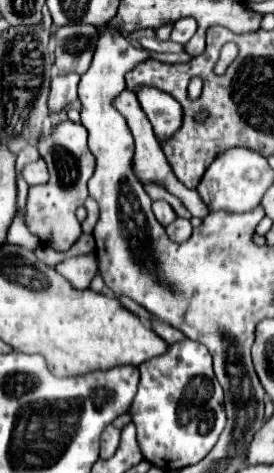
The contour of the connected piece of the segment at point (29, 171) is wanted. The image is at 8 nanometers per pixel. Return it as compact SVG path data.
M43 158L24 166L22 174L24 174L24 180L28 184L44 184L44 182L48 182L48 170L46 170Z

